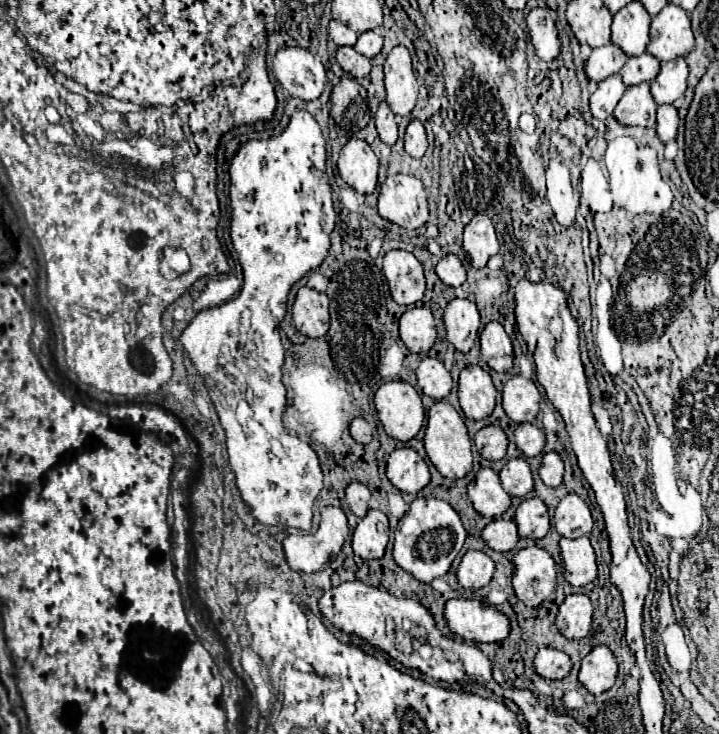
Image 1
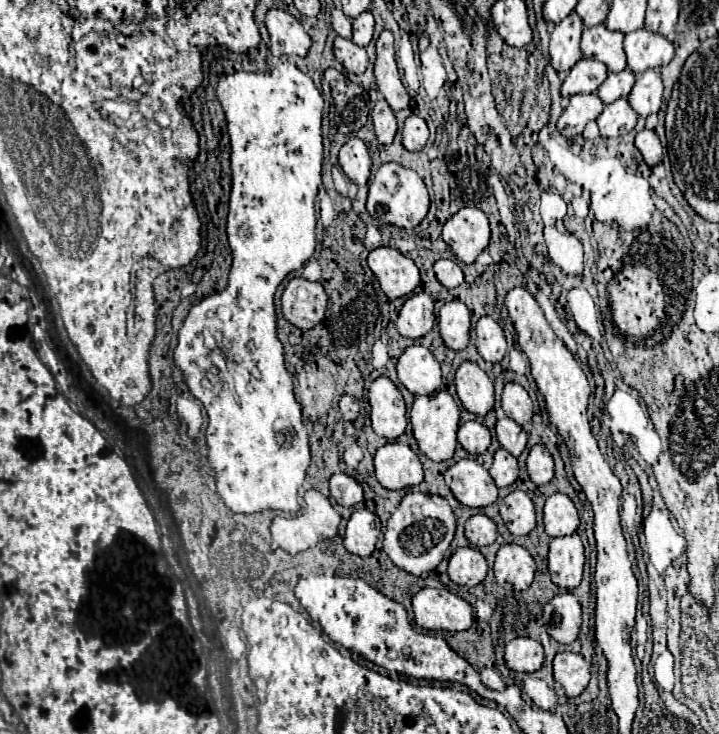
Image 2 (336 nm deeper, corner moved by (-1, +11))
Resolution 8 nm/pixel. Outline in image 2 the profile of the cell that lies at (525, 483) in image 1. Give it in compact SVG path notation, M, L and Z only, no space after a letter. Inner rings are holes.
M498 449L494 453L490 475L498 487L508 487L518 479L518 461L510 457L510 453L506 453L504 449Z

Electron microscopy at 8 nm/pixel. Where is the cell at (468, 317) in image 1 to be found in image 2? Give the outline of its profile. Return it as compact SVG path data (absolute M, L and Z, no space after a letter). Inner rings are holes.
M450 301L440 309L440 335L446 347L462 351L470 339L470 311L462 301Z

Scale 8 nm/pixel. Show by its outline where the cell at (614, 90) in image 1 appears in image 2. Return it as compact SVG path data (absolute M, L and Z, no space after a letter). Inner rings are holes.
M596 93L590 95L574 95L570 97L568 107L564 109L562 117L558 119L556 127L560 135L564 137L574 137L580 135L586 127L586 123L594 121L604 109L604 103L598 99Z

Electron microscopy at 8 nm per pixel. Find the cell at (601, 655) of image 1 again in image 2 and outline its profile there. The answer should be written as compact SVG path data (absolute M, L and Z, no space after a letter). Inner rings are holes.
M558 653L554 657L554 679L564 687L566 697L578 697L590 681L590 667L578 653Z

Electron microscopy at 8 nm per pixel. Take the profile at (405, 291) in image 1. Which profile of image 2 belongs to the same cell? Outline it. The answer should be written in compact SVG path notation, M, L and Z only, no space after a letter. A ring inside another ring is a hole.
M378 247L370 251L368 267L376 275L388 299L410 295L420 283L420 273L414 261L392 247Z

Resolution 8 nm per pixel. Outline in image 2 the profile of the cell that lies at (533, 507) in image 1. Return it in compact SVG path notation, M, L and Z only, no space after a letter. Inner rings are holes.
M512 491L502 499L500 517L512 535L526 535L536 527L534 503L524 491Z

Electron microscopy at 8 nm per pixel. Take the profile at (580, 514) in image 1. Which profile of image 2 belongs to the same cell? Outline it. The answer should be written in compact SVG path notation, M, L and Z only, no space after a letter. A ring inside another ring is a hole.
M554 493L546 499L544 505L544 531L550 537L562 537L562 535L572 535L578 529L580 517L570 501L568 495L564 493Z

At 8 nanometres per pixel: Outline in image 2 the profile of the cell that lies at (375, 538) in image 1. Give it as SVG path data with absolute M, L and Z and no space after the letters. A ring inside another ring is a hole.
M356 509L344 531L344 547L354 555L366 557L374 551L378 535L380 519L368 509Z

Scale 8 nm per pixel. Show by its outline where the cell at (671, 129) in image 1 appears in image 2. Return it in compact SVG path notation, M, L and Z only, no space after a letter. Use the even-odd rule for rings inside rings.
M650 129L640 131L636 135L634 145L642 153L642 157L644 157L644 161L646 161L648 167L654 167L654 165L658 165L662 161L664 151L662 151L662 145L660 145L660 141L658 141L658 137L656 137L654 131L650 131Z

